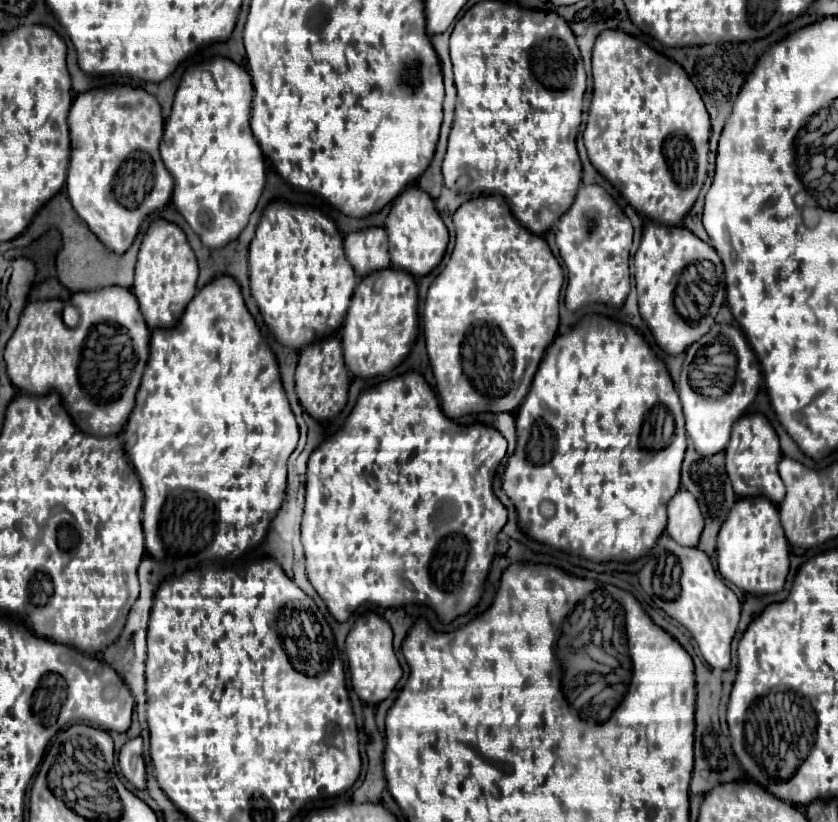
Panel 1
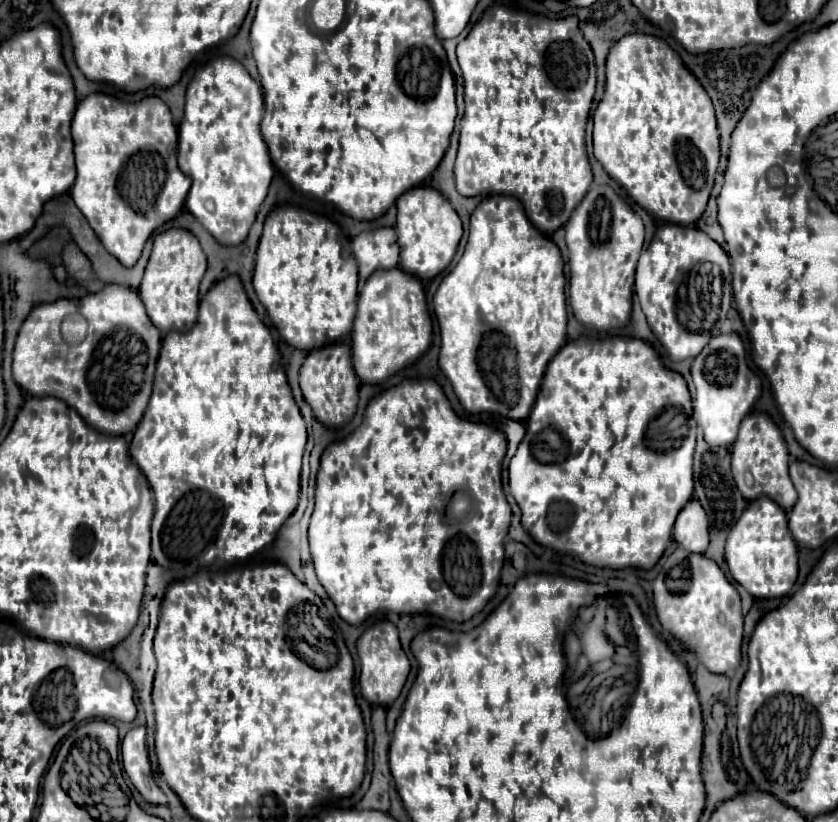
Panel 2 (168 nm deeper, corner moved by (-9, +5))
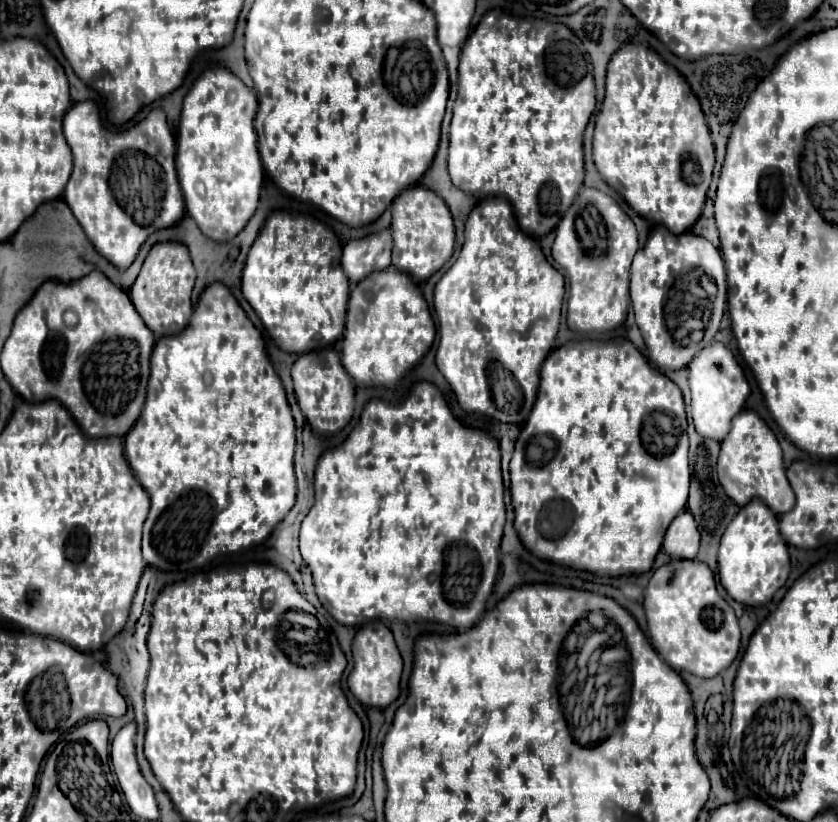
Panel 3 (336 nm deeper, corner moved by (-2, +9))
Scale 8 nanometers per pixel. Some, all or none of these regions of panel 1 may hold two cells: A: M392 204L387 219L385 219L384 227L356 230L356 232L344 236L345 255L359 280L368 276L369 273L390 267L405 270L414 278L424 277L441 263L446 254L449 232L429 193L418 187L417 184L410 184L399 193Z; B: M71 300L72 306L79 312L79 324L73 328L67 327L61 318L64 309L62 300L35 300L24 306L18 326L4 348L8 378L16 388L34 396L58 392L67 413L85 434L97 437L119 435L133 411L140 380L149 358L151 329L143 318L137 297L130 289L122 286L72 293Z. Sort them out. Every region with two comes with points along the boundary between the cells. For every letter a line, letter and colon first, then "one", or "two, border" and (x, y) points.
A: two, border (384, 227), (387, 234), (390, 266)
B: one

